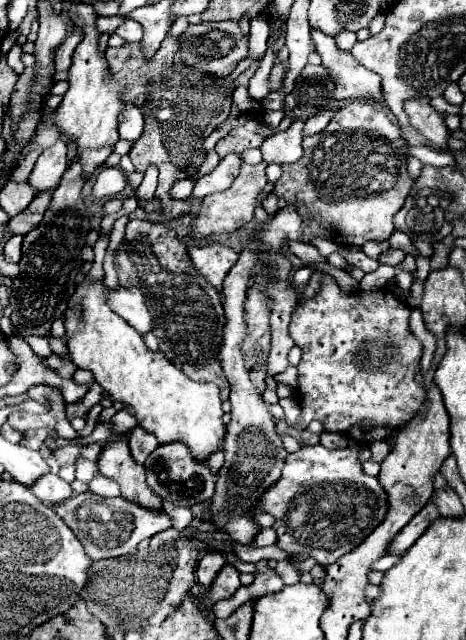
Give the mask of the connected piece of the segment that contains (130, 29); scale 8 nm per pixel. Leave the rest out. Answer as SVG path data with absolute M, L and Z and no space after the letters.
M126 19L114 33L120 35L124 41L140 41L142 35L144 35L144 29L142 29L142 25L138 21Z

